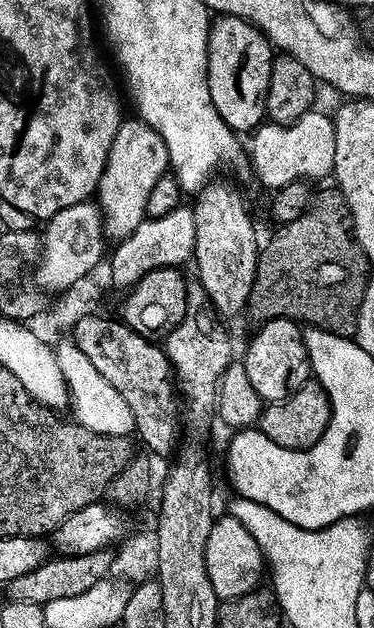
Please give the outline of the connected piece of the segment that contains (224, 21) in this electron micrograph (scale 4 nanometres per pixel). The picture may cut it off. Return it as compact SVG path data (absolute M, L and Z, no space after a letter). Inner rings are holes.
M219 16L211 22L207 37L209 96L229 129L251 132L264 121L273 47L261 30L243 18Z

